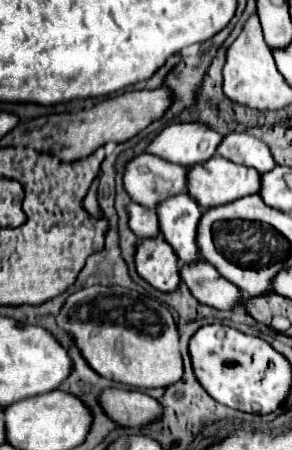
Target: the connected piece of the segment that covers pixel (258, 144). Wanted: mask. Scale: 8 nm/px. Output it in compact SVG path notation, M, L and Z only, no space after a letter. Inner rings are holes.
M233 132L231 136L225 136L223 144L219 144L219 156L235 164L257 168L261 174L275 168L275 158L271 156L271 150L267 148L267 144L247 134Z

